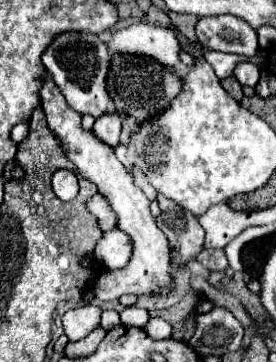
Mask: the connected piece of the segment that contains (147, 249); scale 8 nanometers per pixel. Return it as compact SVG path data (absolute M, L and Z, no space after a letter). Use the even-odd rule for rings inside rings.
M47 71L41 75L39 81L41 81L41 91L39 91L41 107L47 115L49 129L55 133L57 141L61 143L61 151L77 167L79 177L95 183L97 191L105 197L111 211L117 215L117 227L121 231L125 231L125 235L129 235L131 243L133 243L131 259L123 269L105 271L105 277L101 277L101 273L99 273L99 277L95 279L95 285L93 285L95 297L99 297L103 301L111 301L111 299L119 299L123 293L133 293L133 295L141 295L141 293L163 293L165 295L165 293L169 293L171 273L173 273L171 259L169 259L169 243L167 243L165 233L157 227L155 217L149 211L149 199L135 185L133 175L119 163L113 147L107 147L101 139L95 139L93 131L83 129L81 115L77 111L71 111L71 107L67 107L63 93L59 91L59 87L55 87L55 83L51 83L51 77Z

